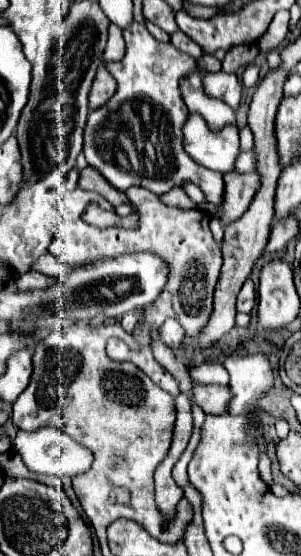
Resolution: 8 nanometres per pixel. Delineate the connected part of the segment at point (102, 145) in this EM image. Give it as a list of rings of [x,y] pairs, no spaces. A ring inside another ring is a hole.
[[[133,21],[123,29],[123,35],[127,43],[125,57],[115,63],[105,63],[107,71],[117,81],[117,91],[107,105],[89,113],[89,123],[85,125],[83,153],[87,163],[119,191],[139,185],[163,195],[175,185],[193,181],[203,189],[207,201],[221,205],[223,175],[197,165],[185,155],[181,143],[187,107],[179,93],[179,79],[197,71],[195,59],[177,51],[171,43],[153,39],[143,23]]]

